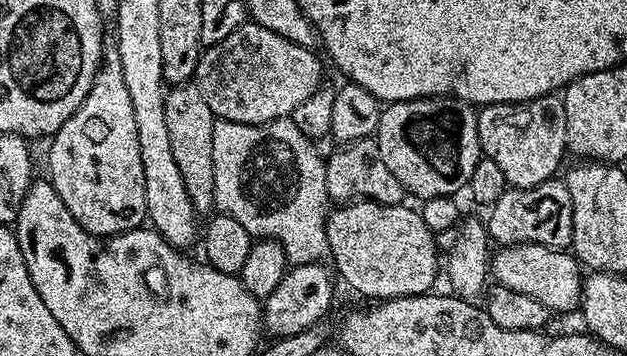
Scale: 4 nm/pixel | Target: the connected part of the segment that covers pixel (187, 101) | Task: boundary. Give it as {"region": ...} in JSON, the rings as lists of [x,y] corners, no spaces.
{"region":[[[193,83],[175,85],[164,99],[164,116],[168,127],[168,140],[172,143],[172,155],[176,159],[176,167],[180,170],[180,179],[184,179],[188,199],[192,199],[195,213],[209,214],[215,208],[216,187],[212,163],[212,139],[216,118],[212,107],[208,107],[208,102],[204,99],[204,95],[200,95],[197,85]]]}

